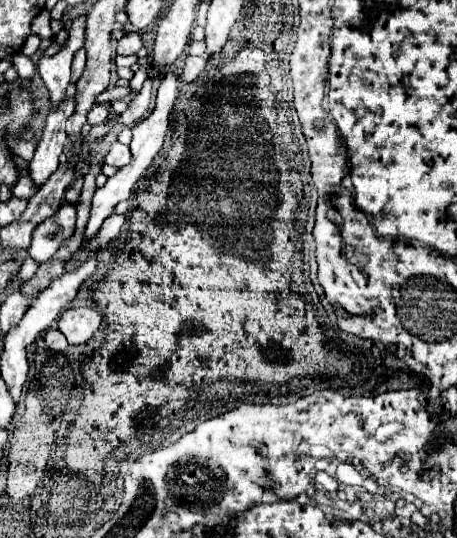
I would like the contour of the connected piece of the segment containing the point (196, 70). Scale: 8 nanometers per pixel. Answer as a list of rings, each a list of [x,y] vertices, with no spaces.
[[[186,57],[184,65],[178,73],[178,79],[184,83],[192,83],[204,71],[204,65],[206,65],[204,57]]]

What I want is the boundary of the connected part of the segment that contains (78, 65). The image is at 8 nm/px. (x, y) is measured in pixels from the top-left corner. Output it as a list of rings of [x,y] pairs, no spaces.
[[[78,49],[76,55],[74,55],[74,63],[72,63],[72,83],[78,81],[80,73],[84,71],[84,65],[86,65],[86,49]]]

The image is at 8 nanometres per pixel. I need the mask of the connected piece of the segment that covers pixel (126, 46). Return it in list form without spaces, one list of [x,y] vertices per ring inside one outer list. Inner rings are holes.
[[[128,33],[126,37],[122,37],[122,39],[118,41],[116,53],[118,53],[118,55],[136,55],[140,49],[142,49],[140,33]]]

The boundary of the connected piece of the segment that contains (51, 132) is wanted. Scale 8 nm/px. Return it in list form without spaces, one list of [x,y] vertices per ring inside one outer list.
[[[68,85],[64,101],[50,111],[44,135],[36,147],[34,159],[30,161],[30,177],[38,187],[58,169],[58,157],[66,141],[64,125],[66,119],[74,113],[74,107],[76,107],[76,85]]]

